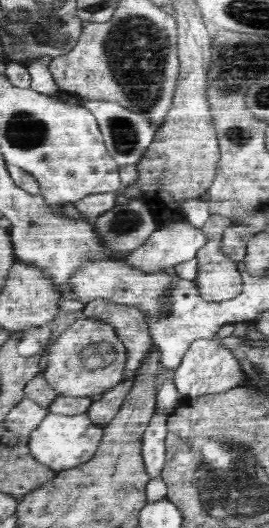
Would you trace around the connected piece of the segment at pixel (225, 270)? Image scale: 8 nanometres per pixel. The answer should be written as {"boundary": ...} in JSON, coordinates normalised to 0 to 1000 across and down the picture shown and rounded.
{"boundary":[[[788,405],[770,422],[755,424],[751,439],[770,451],[762,468],[732,479],[736,515],[721,534],[736,547],[736,557],[762,568],[777,570],[836,570],[881,563],[900,553],[900,519],[881,508],[881,498],[851,489],[836,489],[822,473],[825,451],[833,449],[836,430],[859,420],[825,409]]]}

